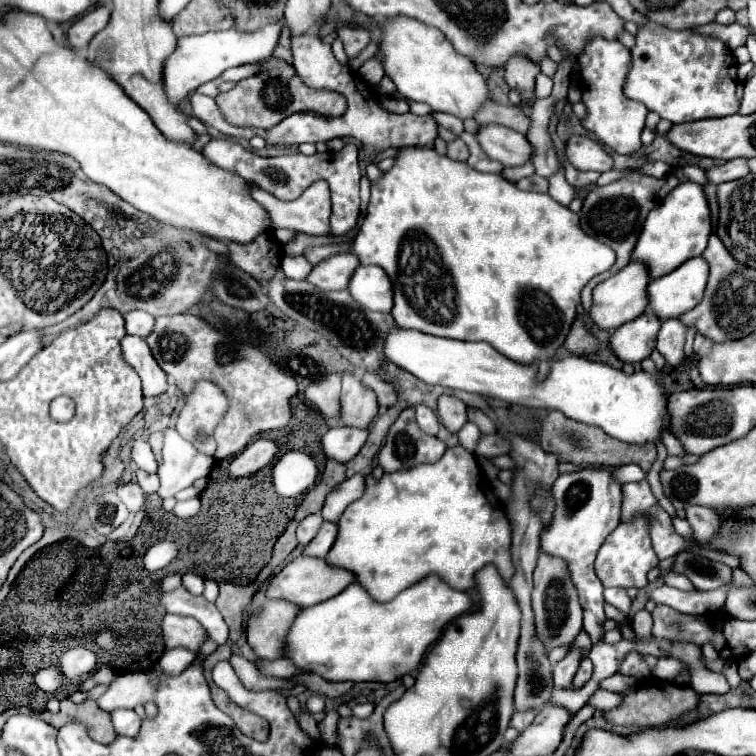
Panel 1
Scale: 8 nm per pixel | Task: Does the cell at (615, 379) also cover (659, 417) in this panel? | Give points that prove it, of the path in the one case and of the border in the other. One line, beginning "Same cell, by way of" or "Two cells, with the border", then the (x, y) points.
Same cell, by way of (632, 405)

